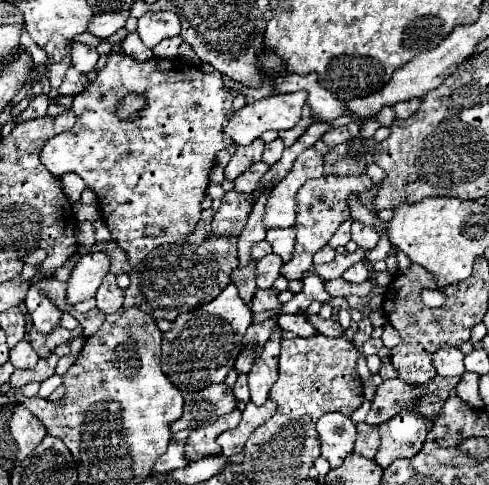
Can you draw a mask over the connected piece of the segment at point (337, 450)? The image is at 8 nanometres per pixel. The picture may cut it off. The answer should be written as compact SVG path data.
M325 414L317 422L317 432L321 440L321 456L331 464L331 468L339 468L345 456L353 450L355 424L343 414Z

